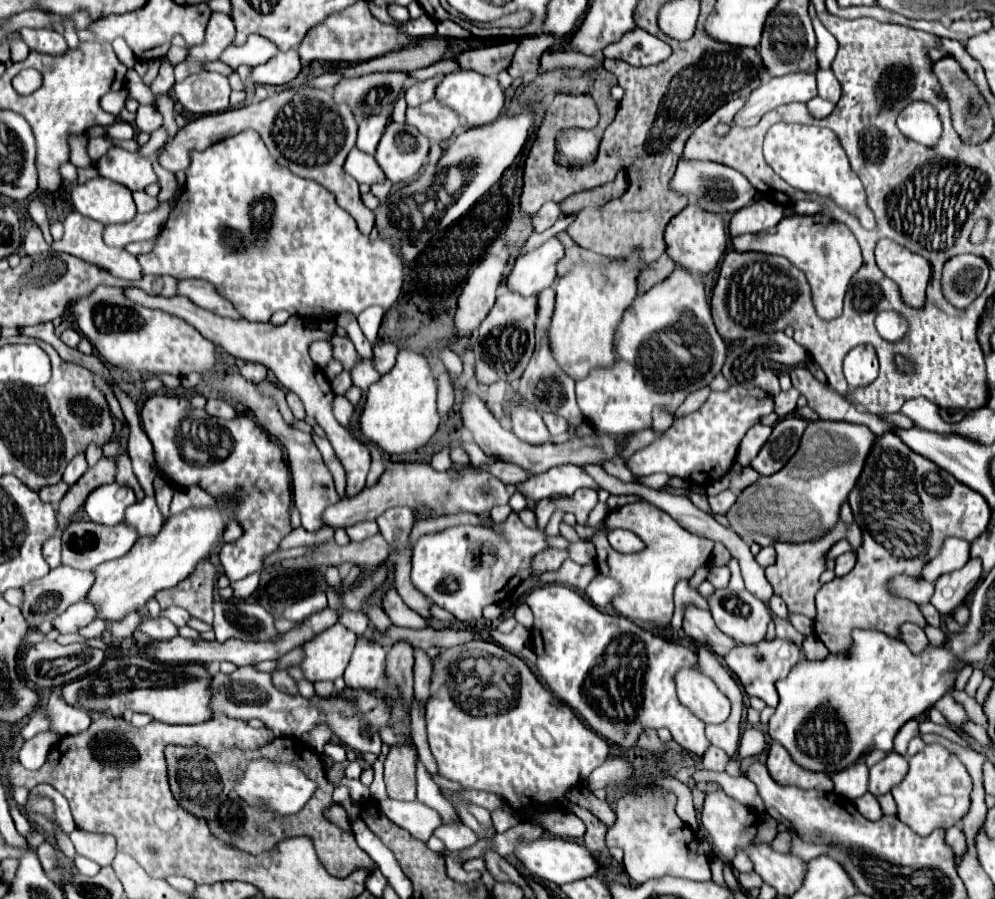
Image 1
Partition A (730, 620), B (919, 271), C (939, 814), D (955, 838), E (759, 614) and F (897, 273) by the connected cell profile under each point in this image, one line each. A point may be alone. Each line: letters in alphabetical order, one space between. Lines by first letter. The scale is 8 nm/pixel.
A E
B F
C
D

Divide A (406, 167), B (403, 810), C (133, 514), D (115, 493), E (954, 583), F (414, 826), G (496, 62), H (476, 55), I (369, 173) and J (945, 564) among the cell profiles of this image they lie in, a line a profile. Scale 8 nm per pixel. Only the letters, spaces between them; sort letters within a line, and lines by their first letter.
A
B F
C
D
E
G H
I
J

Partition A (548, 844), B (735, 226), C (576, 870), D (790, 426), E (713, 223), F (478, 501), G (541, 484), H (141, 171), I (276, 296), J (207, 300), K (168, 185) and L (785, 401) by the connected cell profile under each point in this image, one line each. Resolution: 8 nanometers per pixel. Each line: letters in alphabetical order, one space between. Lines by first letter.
A C
B
D
E
F
G
H
I
J
K
L

